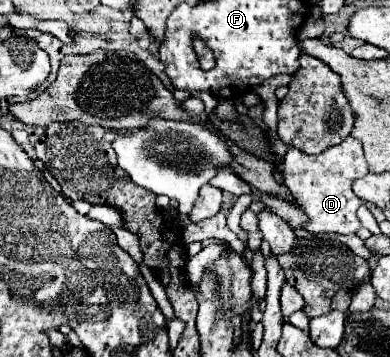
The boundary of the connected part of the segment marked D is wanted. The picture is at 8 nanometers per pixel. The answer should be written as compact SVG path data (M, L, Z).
M349 136L339 146L331 146L317 156L309 156L297 148L289 148L281 166L283 166L285 186L289 188L295 204L307 216L303 230L311 234L329 234L329 232L353 234L355 230L359 230L359 220L355 212L363 202L355 196L351 184L357 178L363 178L369 172L369 168L363 156L363 146L355 138Z

